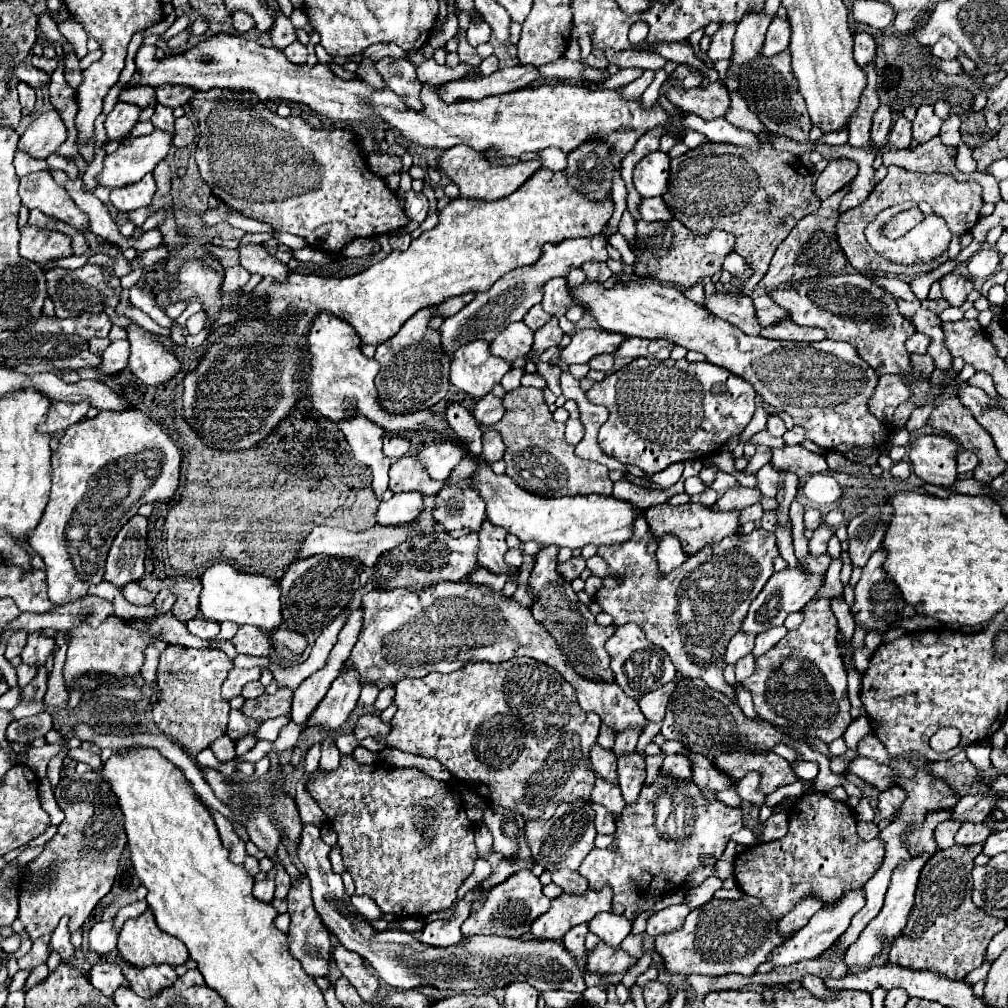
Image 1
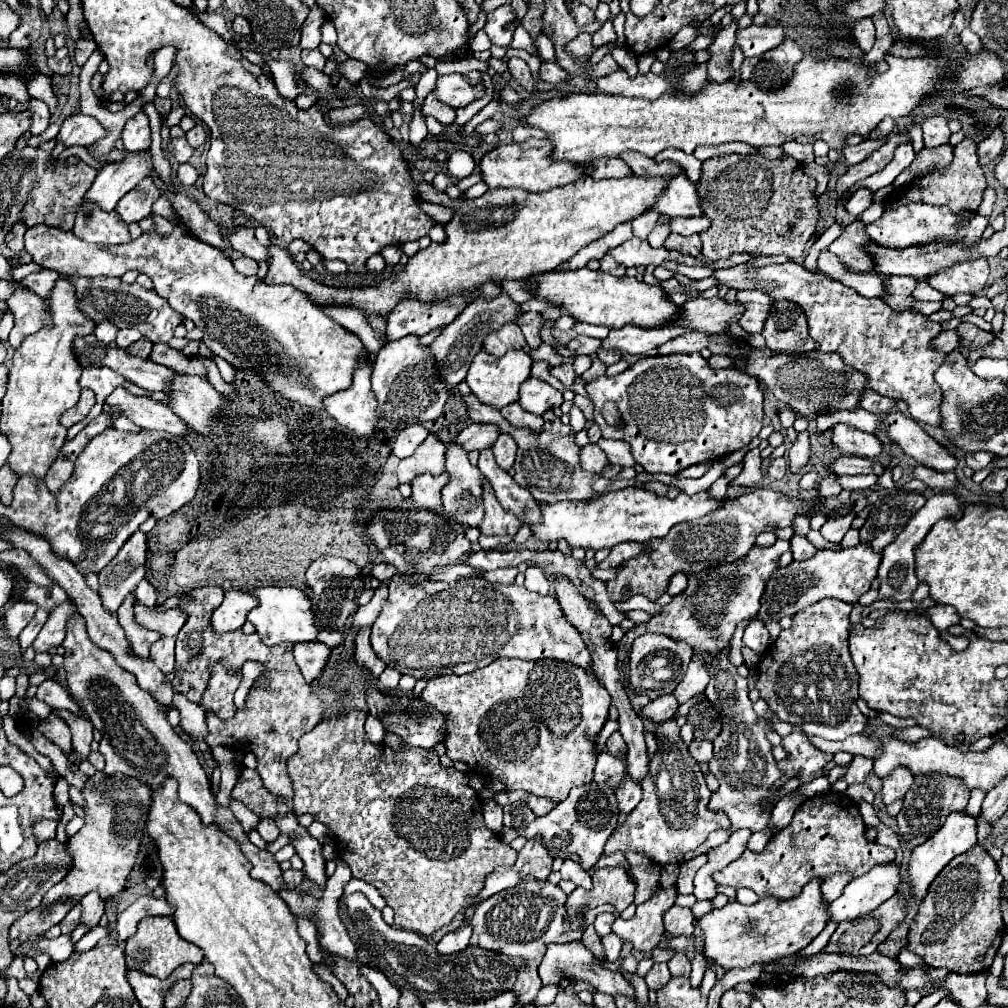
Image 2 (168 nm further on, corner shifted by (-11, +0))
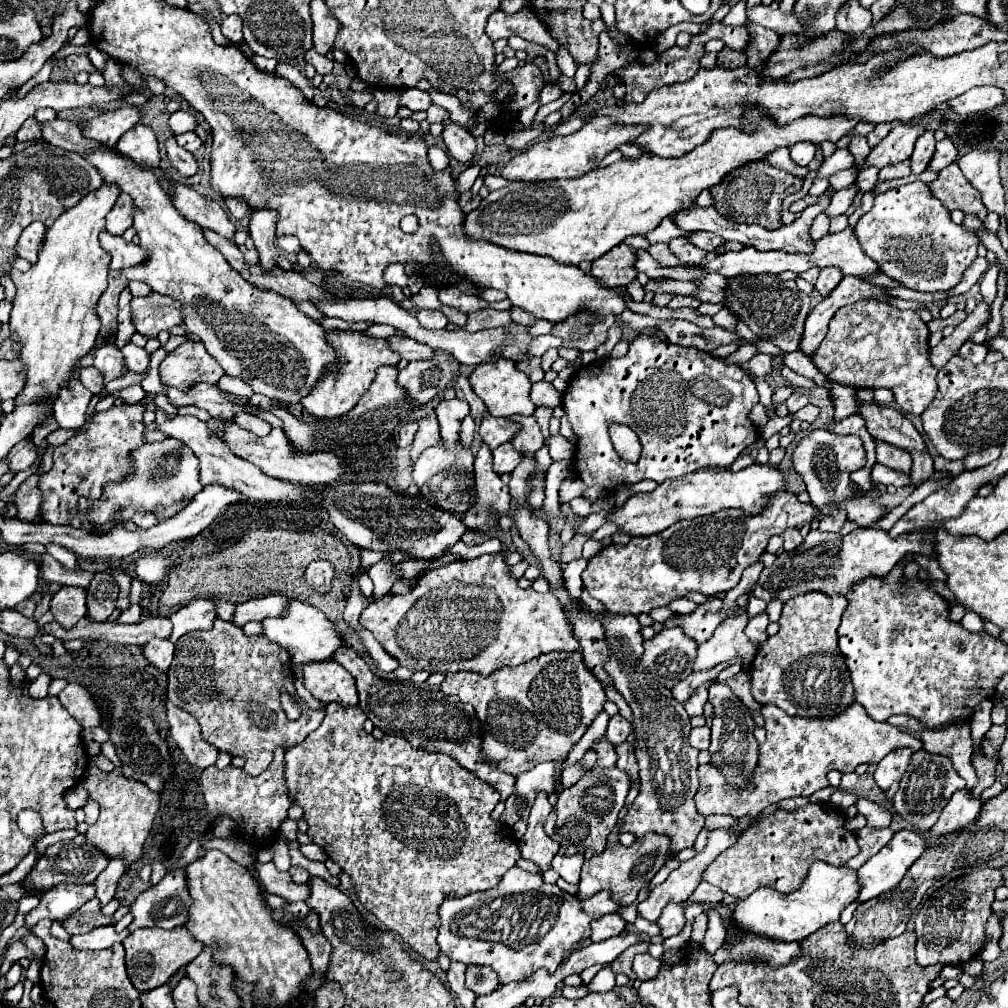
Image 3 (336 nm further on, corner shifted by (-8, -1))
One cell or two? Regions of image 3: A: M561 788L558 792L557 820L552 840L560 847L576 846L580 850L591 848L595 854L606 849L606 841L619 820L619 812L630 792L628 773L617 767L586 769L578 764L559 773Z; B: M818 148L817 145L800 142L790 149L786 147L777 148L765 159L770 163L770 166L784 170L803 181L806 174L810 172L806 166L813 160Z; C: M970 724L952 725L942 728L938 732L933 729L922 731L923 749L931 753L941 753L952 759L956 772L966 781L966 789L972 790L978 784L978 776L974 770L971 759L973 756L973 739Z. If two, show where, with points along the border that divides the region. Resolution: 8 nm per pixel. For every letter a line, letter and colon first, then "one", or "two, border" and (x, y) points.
A: two, border (590, 771), (586, 771), (572, 785), (560, 791)
B: two, border (789, 149), (789, 156), (799, 165), (805, 166)
C: one

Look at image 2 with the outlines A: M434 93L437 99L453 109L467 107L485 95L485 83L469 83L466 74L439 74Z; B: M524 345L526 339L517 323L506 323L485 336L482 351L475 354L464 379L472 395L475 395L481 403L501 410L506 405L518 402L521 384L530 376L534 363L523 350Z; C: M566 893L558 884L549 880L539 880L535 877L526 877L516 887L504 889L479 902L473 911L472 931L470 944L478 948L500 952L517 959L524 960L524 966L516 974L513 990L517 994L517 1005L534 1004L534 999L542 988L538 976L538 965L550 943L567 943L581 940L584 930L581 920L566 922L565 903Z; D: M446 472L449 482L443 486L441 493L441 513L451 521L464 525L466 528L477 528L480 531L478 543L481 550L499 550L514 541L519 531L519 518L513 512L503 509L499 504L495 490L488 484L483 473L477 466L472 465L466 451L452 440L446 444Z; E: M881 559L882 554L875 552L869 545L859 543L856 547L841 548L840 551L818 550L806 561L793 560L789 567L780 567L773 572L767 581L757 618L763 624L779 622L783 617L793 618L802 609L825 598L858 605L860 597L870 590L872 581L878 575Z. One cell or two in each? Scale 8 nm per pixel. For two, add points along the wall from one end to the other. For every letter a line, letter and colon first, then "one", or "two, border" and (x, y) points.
A: one
B: two, border (482, 350), (496, 356), (500, 356), (511, 349), (522, 350)
C: one
D: two, border (485, 479), (482, 482), (483, 516), (478, 528)
E: one

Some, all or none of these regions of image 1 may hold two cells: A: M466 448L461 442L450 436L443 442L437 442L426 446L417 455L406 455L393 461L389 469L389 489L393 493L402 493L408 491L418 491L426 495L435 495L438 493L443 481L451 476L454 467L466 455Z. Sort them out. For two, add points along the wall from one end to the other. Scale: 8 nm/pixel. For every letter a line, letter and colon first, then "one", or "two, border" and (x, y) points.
A: two, border (416, 455), (426, 471), (434, 479), (442, 482)

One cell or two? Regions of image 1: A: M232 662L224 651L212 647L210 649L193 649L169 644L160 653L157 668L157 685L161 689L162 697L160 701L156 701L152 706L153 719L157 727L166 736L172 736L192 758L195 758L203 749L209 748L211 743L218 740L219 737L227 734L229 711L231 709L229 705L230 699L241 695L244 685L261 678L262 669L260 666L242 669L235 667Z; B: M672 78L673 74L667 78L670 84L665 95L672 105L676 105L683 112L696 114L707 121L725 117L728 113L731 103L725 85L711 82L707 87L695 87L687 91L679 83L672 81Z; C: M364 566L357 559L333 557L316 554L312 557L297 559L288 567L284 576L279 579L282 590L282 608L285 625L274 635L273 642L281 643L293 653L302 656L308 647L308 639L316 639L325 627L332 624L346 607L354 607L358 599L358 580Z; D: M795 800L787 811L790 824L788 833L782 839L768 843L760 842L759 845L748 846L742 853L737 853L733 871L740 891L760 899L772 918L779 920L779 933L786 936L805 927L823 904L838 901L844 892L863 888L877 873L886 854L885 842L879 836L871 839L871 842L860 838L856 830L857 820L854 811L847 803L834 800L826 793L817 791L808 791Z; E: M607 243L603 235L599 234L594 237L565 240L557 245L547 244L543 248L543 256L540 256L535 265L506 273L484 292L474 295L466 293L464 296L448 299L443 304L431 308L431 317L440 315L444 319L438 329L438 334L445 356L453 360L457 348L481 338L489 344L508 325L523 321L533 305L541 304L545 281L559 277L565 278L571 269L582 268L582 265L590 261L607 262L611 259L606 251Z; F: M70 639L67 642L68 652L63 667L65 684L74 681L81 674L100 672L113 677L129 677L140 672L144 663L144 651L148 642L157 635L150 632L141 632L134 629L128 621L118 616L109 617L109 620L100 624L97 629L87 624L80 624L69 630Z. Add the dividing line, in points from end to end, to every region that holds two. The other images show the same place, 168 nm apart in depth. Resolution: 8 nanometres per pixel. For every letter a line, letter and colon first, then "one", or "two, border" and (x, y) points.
A: two, border (234, 666), (229, 671), (220, 688), (220, 694), (228, 702)
B: one
C: two, border (284, 625), (295, 630), (306, 637)
D: two, border (824, 903), (817, 896), (809, 894), (778, 919)
E: two, border (474, 295), (455, 313), (444, 319)
F: one

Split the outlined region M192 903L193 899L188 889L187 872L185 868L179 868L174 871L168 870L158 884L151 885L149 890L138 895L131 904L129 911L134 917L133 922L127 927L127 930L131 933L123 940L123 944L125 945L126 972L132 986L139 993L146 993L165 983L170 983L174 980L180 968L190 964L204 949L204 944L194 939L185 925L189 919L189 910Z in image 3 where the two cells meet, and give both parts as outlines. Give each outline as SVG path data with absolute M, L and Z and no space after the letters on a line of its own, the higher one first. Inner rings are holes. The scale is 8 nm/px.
M185 868L174 871L168 870L164 878L156 885L151 885L149 890L145 890L136 897L129 911L133 914L133 922L127 927L128 931L134 932L140 928L157 927L164 930L173 930L177 926L184 926L189 919L189 910L193 899L190 896Z
M186 925L177 926L173 930L157 927L136 929L123 940L123 944L126 972L132 986L139 993L146 993L165 983L170 983L180 968L190 964L204 949L204 944L189 934Z

